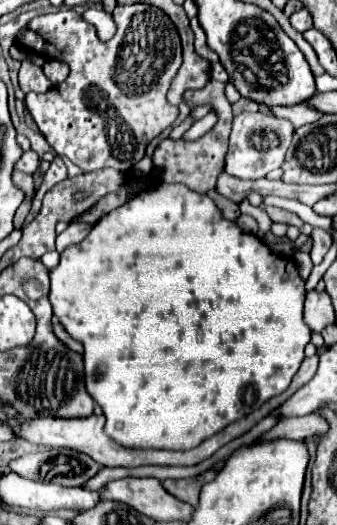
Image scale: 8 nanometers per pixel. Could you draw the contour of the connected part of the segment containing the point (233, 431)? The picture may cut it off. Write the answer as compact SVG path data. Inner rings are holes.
M318 355L314 357L306 357L302 361L302 365L298 369L290 387L272 397L266 405L262 405L258 411L250 413L248 417L228 425L224 431L216 433L214 437L208 437L206 441L202 441L198 447L190 449L190 451L160 451L160 449L128 449L128 447L122 447L118 445L116 441L112 441L106 433L104 433L104 415L92 415L92 417L86 417L86 419L34 419L34 421L26 421L22 423L20 427L16 427L16 433L36 445L48 445L48 447L68 447L68 449L74 449L74 451L80 451L80 453L86 453L90 455L96 463L100 463L102 467L140 467L140 465L184 465L184 467L190 467L190 465L198 465L202 463L204 459L210 459L222 445L234 441L236 437L244 435L246 431L250 431L258 421L262 421L264 417L268 417L272 413L272 409L278 409L288 397L292 397L292 393L296 393L302 385L306 385L314 373L316 373L316 367L318 367Z

